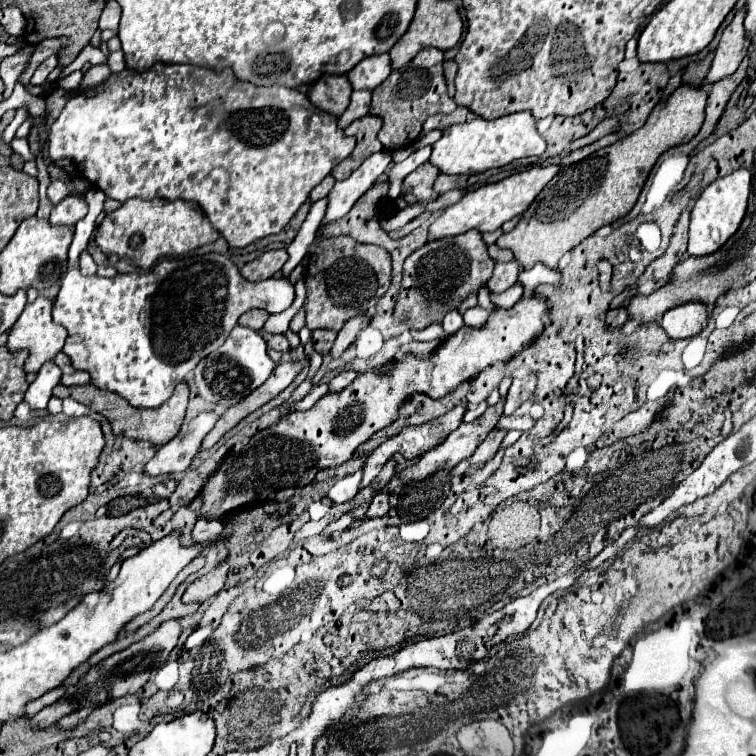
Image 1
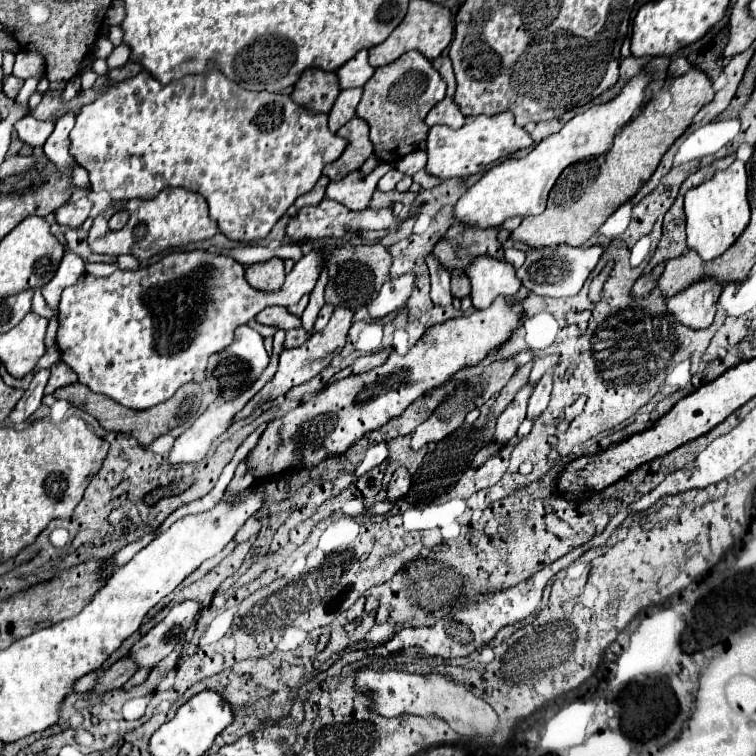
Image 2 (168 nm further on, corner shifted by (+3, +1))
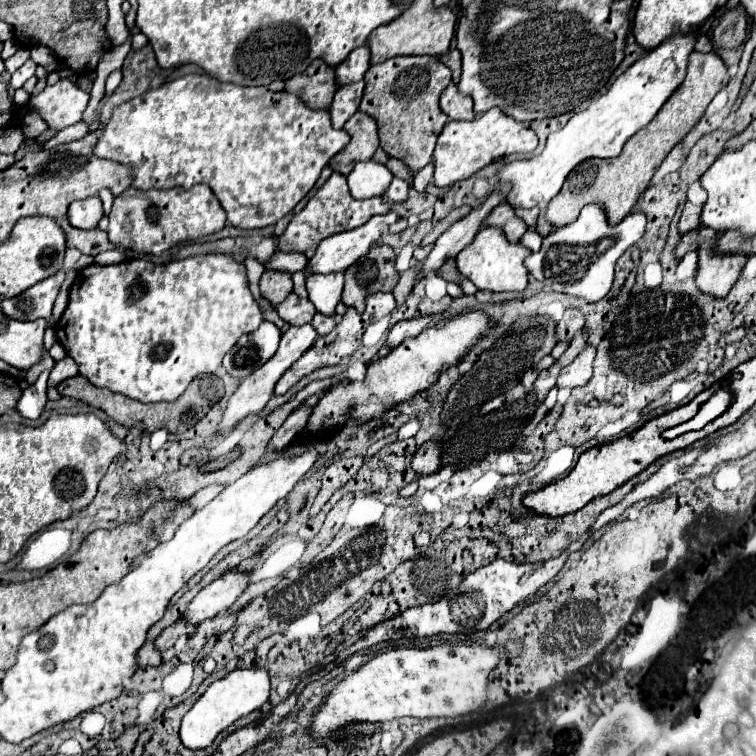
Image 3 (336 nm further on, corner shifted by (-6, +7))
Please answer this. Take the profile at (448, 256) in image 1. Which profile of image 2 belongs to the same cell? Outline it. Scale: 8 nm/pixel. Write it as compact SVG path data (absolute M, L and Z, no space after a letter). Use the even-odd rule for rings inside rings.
M455 223L453 227L449 227L445 237L435 245L433 257L437 257L449 271L453 269L465 271L465 267L479 255L503 259L501 243L508 241L510 234L510 231L503 228L499 230L499 227L481 229L481 227L463 227L463 223Z

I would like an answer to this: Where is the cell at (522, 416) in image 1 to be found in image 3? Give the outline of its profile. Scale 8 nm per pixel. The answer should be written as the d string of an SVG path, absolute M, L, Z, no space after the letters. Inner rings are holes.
M586 347L570 365L566 365L558 379L556 379L556 387L564 389L564 387L580 387L584 383L588 383L590 379L590 371L592 371L592 361L594 361L596 349L594 347Z

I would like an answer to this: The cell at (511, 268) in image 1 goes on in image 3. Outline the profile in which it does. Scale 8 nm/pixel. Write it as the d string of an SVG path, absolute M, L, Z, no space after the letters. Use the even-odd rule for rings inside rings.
M526 231L524 237L520 239L520 245L528 247L532 253L536 253L540 249L540 243L542 243L542 237L536 231Z

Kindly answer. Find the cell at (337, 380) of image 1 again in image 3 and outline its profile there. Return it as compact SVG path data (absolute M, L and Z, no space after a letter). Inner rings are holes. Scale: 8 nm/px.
M414 317L414 319L408 319L408 321L396 323L388 333L388 347L396 349L404 339L416 337L424 327L430 325L430 319L432 317Z

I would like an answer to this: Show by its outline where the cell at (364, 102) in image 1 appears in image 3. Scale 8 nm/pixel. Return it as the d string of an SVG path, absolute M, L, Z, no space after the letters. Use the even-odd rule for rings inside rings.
M364 81L344 85L336 91L336 97L330 105L330 115L332 115L332 127L334 129L342 129L344 123L358 111L362 91L364 91Z

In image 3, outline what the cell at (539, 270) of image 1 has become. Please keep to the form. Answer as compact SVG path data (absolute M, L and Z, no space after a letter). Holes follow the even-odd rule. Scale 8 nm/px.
M586 205L574 223L554 229L554 233L544 239L542 249L532 253L524 265L532 277L552 291L568 293L586 301L600 301L612 287L614 263L644 235L644 227L646 217L642 213L632 213L618 225L608 225L606 213L600 211L600 205Z

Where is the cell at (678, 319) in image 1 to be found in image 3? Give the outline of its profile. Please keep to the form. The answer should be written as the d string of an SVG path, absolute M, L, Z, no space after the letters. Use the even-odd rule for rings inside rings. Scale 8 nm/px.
M714 239L698 249L696 287L710 297L726 297L740 277L748 257L744 255L716 255L710 251Z

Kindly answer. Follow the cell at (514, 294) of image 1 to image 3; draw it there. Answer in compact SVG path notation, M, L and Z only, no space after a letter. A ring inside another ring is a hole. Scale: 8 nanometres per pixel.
M484 227L478 231L474 241L456 257L458 269L466 275L480 291L524 291L528 285L528 273L524 259L530 255L522 245L508 243L504 233L496 227Z

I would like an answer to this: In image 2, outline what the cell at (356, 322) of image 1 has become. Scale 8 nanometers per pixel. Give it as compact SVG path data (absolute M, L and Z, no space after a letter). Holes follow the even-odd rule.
M405 273L401 277L389 279L381 287L377 299L369 305L369 315L371 317L385 317L385 315L397 311L411 297L413 285L415 285L415 273Z

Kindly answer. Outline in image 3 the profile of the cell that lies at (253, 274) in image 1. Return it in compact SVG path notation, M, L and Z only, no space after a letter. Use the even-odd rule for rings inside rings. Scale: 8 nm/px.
M266 269L260 277L260 291L272 305L278 305L292 293L292 273Z

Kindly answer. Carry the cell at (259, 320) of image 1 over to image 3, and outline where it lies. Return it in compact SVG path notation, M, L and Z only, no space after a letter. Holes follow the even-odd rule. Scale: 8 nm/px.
M290 293L288 299L284 299L280 305L276 305L276 311L278 311L278 315L286 323L290 323L294 327L310 323L312 317L314 317L314 313L316 313L314 305L308 299L300 299L294 293Z

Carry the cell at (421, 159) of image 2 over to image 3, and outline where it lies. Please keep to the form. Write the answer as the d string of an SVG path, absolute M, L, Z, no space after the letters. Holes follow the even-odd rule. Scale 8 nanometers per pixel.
M430 161L430 163L428 163L424 169L420 169L414 177L414 189L416 189L416 191L424 191L426 185L432 181L432 173L434 173L434 165L432 165L432 161Z

